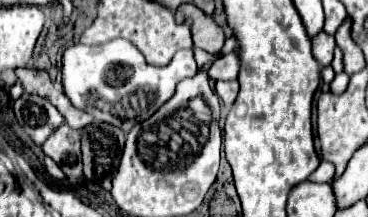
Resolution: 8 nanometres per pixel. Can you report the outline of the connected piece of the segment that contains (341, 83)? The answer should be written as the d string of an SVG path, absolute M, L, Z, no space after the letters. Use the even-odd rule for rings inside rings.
M343 71L335 74L333 81L330 84L330 91L336 95L342 94L349 83L349 76Z

